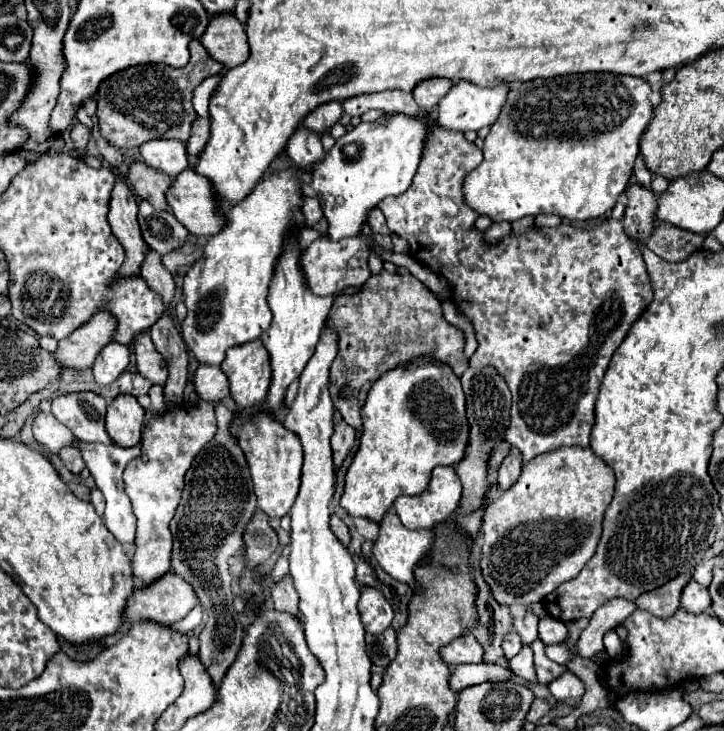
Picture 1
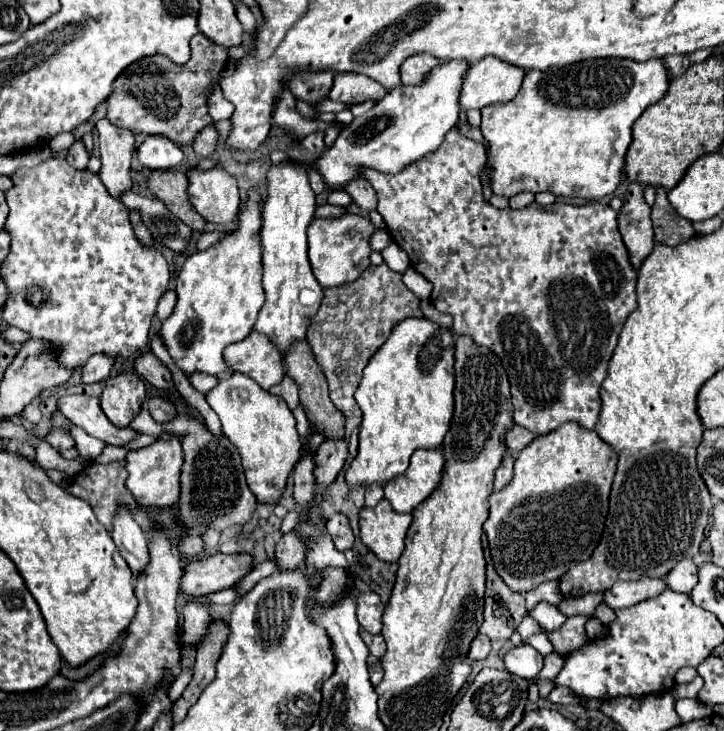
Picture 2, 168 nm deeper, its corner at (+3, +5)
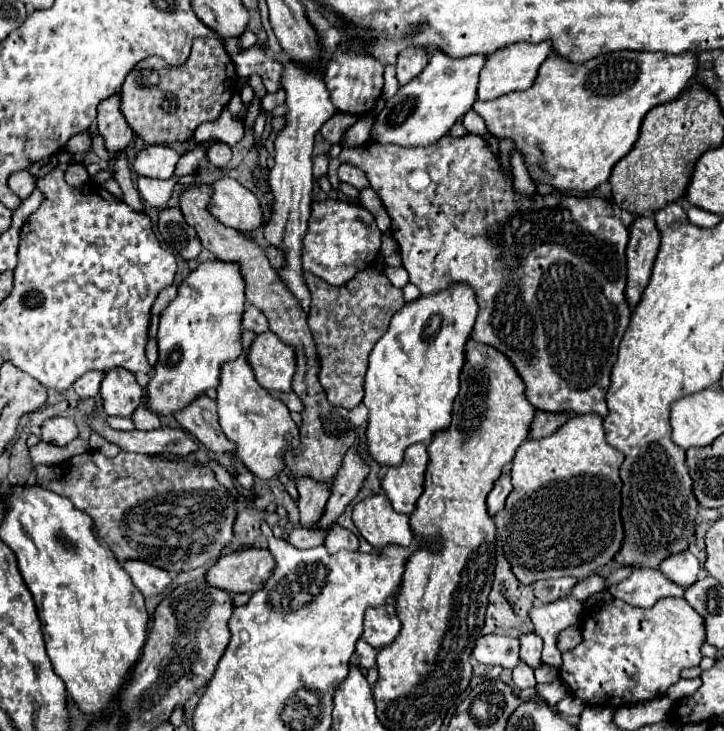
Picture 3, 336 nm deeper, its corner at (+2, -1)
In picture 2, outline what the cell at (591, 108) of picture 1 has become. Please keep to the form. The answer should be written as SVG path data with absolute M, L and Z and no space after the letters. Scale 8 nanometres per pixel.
M601 58L563 68L549 68L547 72L529 70L523 78L519 94L511 102L481 110L481 132L489 142L487 166L491 192L505 198L513 198L523 192L551 192L555 196L583 200L601 200L607 194L613 194L623 180L625 154L631 144L633 122L651 104L659 102L667 88L667 70L661 60L655 58L649 62Z

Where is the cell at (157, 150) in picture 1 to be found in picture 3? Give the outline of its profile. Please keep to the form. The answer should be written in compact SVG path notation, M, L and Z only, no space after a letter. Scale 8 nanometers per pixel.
M152 144L136 154L134 170L138 172L138 176L144 178L168 180L174 174L176 164L178 164L178 152L174 152L170 146Z

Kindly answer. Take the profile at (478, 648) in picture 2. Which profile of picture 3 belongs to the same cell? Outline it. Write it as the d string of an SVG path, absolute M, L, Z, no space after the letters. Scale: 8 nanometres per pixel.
M490 634L478 638L472 656L486 666L502 666L512 670L518 664L518 640L502 634Z

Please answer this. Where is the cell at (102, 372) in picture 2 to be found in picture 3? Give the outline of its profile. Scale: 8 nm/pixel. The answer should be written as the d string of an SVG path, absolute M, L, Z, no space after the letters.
M86 372L72 384L72 388L80 398L96 398L100 394L102 378L104 378L102 372Z

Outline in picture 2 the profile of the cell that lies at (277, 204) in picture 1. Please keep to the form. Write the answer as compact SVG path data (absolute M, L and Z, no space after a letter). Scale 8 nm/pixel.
M257 188L247 192L247 200L239 212L239 222L237 228L231 230L225 238L221 238L215 246L197 252L189 256L177 276L177 306L173 314L163 320L161 326L161 336L165 340L165 348L175 360L175 364L185 372L205 372L205 374L223 374L227 372L227 366L223 362L223 350L233 344L243 340L251 330L257 320L257 314L261 312L265 304L265 294L261 286L261 194Z

